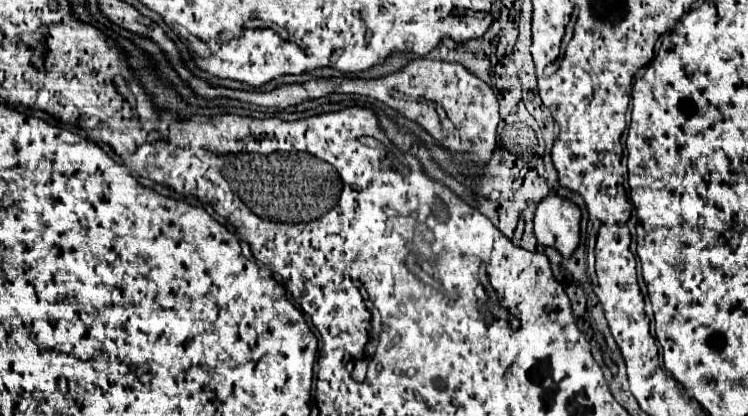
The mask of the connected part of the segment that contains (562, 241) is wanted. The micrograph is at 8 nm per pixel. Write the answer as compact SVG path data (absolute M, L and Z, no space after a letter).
M549 194L535 212L535 236L539 244L557 248L563 256L575 252L579 244L581 210L571 200Z

